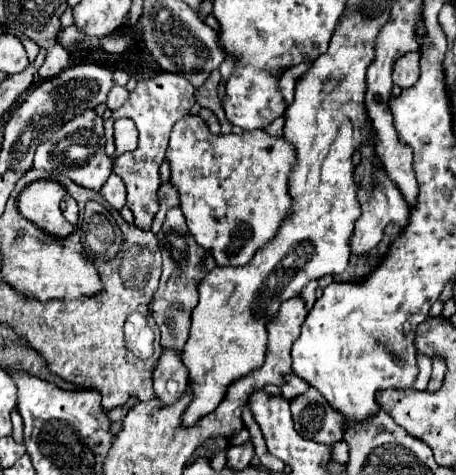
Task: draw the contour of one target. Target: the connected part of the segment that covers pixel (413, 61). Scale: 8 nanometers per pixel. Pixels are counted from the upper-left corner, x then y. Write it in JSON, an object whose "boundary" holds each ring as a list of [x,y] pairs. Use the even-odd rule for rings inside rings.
{"boundary":[[[406,52],[404,56],[400,56],[400,60],[394,64],[394,70],[392,70],[392,80],[396,86],[410,88],[418,80],[420,76],[418,60],[420,60],[418,52]]]}

